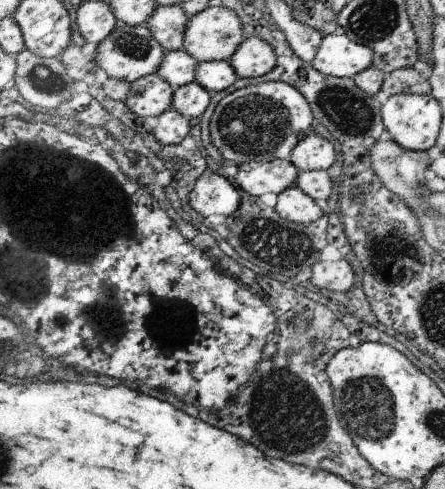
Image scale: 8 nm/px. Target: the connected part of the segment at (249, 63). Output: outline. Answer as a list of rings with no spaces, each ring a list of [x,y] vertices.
[[[249,37],[239,44],[238,50],[227,61],[239,78],[256,77],[273,69],[276,55],[263,39]]]

